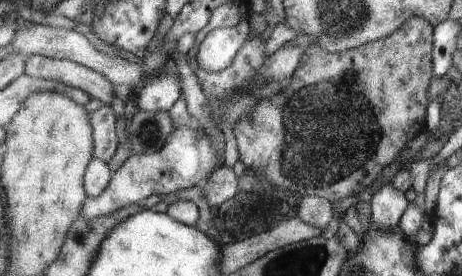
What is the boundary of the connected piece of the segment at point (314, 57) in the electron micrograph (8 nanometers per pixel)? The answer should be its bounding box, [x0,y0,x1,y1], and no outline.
[232,16,431,203]

